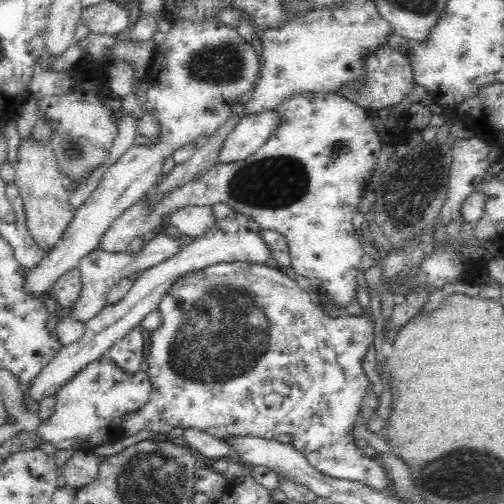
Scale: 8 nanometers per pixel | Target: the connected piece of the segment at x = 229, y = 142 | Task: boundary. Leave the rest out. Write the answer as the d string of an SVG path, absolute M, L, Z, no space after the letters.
M265 111L254 116L245 115L226 138L216 163L228 164L246 160L268 141L280 124L279 115L274 111Z

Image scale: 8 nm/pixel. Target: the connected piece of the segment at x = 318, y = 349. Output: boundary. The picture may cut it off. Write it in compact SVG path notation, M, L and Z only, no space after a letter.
M220 262L207 266L202 270L196 270L183 274L176 283L172 284L158 305L162 322L151 332L150 354L148 354L147 375L152 385L152 393L149 401L136 412L123 416L123 436L134 436L140 430L152 430L154 433L170 432L176 426L180 428L197 428L208 432L214 438L222 439L225 436L254 436L258 438L274 439L276 435L289 434L294 448L301 452L308 462L322 474L337 478L338 480L351 480L360 482L374 490L392 493L383 466L373 457L363 454L356 445L356 437L350 432L350 428L356 424L360 406L368 392L369 381L362 370L362 358L366 356L372 340L374 340L374 321L366 314L360 316L342 316L333 319L324 309L316 306L310 300L309 293L300 288L294 279L285 276L278 268L272 265L260 265L248 262Z

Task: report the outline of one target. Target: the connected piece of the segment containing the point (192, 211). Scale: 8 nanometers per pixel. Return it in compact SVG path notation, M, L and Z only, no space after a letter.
M194 205L180 208L168 216L169 225L174 226L184 239L192 240L202 234L206 234L214 226L217 219L214 218L212 207Z

